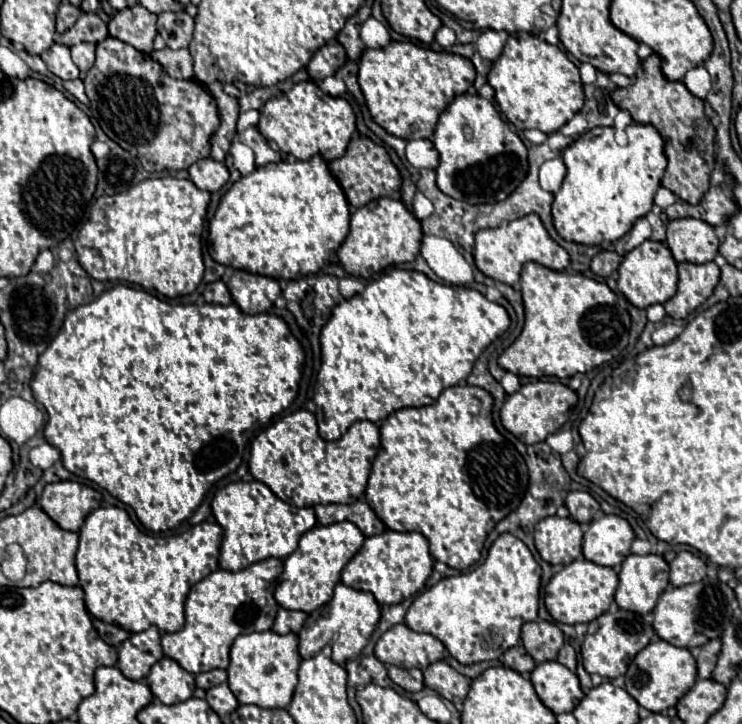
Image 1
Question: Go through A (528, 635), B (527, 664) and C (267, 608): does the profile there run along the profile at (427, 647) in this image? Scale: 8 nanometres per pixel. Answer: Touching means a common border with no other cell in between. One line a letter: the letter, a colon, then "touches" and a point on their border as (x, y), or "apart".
A: apart
B: apart
C: apart

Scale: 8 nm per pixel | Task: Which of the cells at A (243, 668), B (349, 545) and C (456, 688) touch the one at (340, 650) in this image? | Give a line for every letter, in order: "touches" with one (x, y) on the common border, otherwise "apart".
A: touches (297, 646)
B: touches (326, 602)
C: apart

